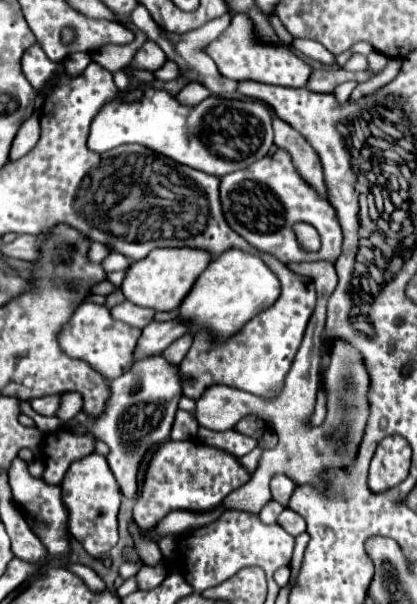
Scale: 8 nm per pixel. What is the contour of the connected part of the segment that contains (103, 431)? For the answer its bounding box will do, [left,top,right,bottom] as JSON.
[67,356,181,500]

